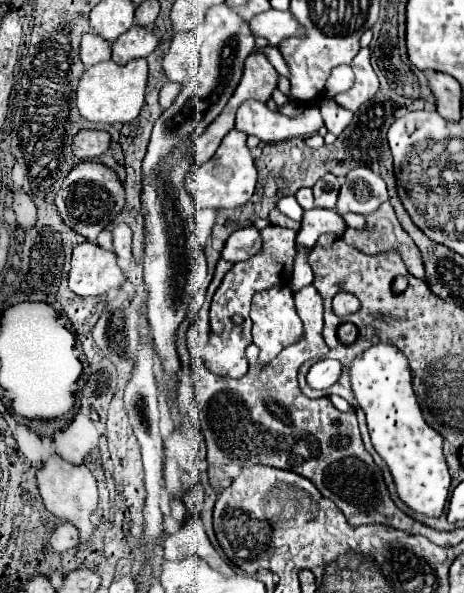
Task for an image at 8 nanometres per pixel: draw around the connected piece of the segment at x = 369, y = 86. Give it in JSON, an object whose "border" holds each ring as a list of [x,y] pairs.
{"border":[[[361,49],[357,53],[357,57],[353,59],[353,69],[355,69],[355,85],[345,91],[345,93],[339,93],[333,97],[333,101],[337,105],[341,105],[343,109],[349,109],[349,111],[359,111],[362,105],[367,103],[379,89],[379,79],[371,67],[371,61],[369,61],[369,49]]]}

